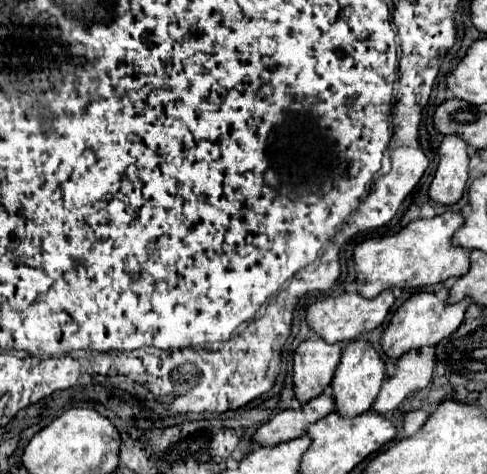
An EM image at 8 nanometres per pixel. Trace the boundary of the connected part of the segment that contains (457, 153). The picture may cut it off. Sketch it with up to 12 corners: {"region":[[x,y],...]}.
{"region":[[445,135],[429,197],[453,205],[469,181],[461,137]]}

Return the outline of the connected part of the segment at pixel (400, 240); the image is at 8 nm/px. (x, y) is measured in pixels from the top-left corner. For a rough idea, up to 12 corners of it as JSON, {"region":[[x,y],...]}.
{"region":[[461,211],[411,221],[353,251],[357,291],[423,287],[469,271]]}

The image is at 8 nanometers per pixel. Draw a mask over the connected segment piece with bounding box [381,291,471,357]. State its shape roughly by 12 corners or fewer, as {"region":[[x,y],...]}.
{"region":[[411,295],[381,345],[389,357],[437,345],[463,321],[469,299]]}

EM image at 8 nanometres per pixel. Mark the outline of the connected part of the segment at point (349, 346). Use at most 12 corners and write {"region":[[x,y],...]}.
{"region":[[365,337],[347,341],[333,377],[345,417],[373,407],[385,359]]}

